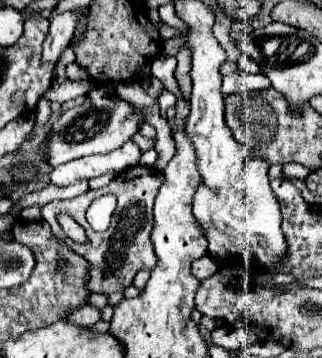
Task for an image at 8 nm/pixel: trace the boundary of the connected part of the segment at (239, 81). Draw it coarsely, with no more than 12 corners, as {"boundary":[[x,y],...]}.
{"boundary":[[232,72],[222,76],[222,94],[264,90],[264,74]]}

